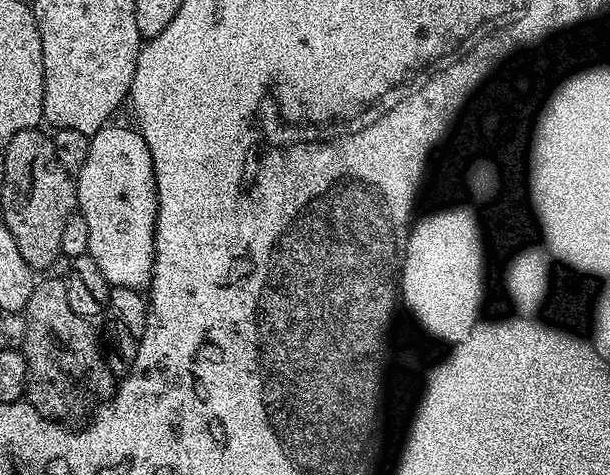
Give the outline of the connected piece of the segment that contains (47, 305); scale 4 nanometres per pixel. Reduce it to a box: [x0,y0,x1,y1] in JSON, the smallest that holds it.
[23,276,114,423]

